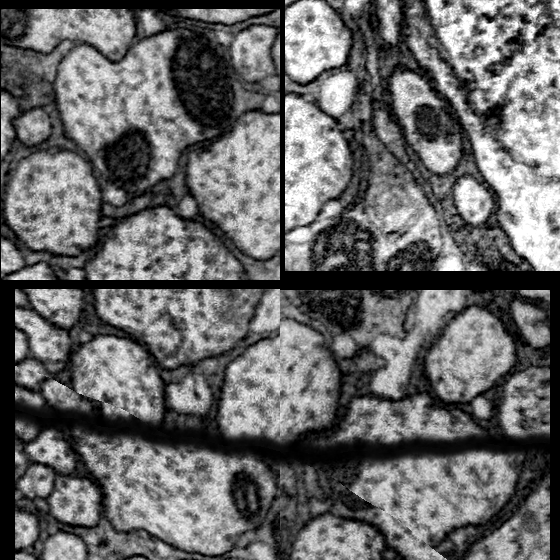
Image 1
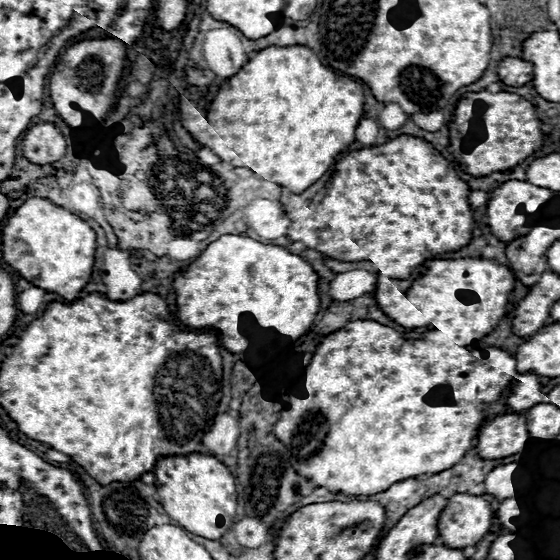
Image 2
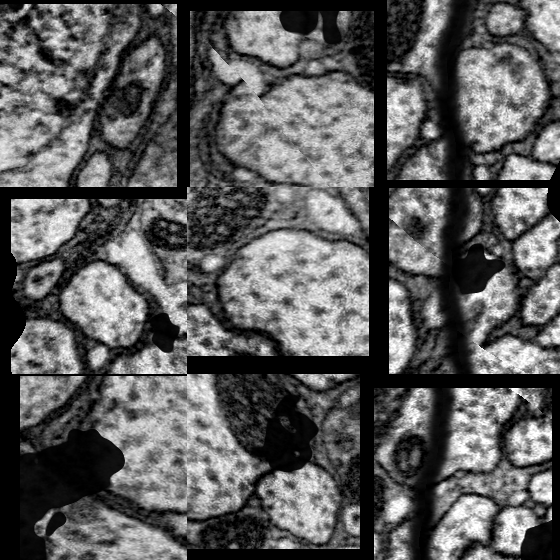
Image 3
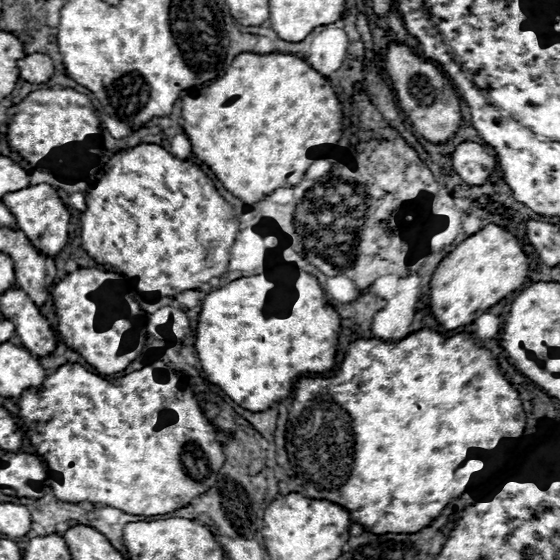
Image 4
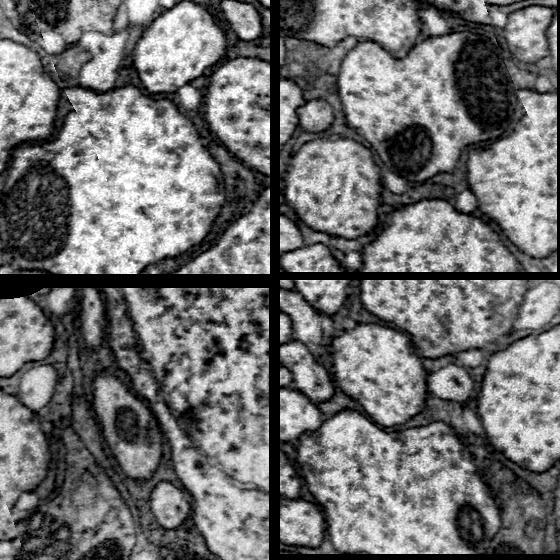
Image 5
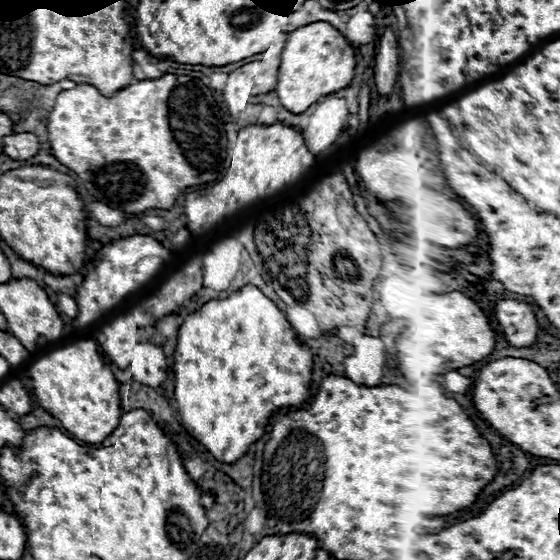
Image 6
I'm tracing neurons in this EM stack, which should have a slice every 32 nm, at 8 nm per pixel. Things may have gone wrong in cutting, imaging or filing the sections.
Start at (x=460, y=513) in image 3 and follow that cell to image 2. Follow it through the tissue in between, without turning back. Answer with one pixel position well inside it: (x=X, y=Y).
(x=417, y=528)

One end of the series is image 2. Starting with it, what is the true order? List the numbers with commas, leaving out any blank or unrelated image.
2, 6, 4, 5, 1, 3

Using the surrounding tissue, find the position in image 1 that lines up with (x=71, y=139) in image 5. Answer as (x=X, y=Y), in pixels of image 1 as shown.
(x=355, y=428)

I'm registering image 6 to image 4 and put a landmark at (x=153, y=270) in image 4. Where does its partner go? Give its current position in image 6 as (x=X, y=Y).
(x=120, y=328)

